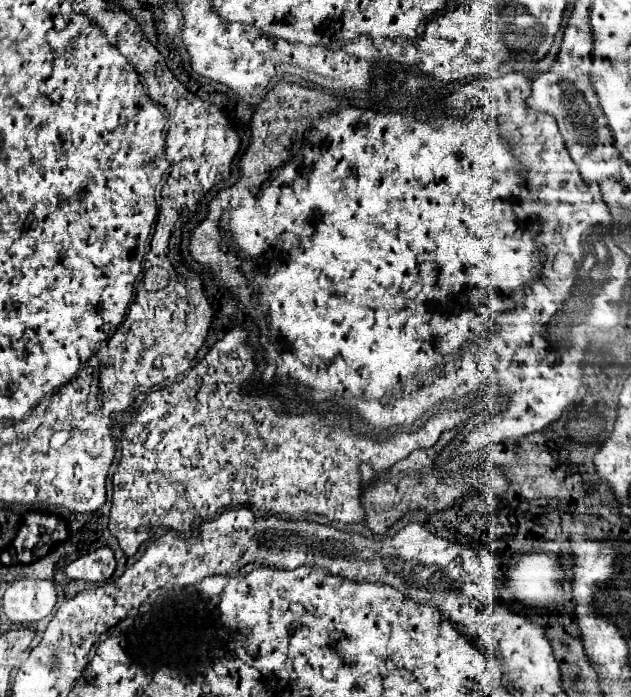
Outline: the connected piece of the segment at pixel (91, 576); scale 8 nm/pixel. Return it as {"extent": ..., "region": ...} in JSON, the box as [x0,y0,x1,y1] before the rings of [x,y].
{"extent":[64,546,116,582],"region":[[[102,546],[90,554],[80,556],[72,564],[64,568],[64,574],[72,580],[86,580],[86,582],[104,582],[112,576],[116,568],[114,552],[108,546]]]}

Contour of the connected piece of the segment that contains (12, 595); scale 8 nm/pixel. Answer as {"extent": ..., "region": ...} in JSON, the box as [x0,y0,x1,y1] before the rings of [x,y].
{"extent":[2,580,56,622],"region":[[[16,580],[2,598],[4,614],[12,622],[38,622],[46,618],[56,604],[56,590],[50,580]]]}

